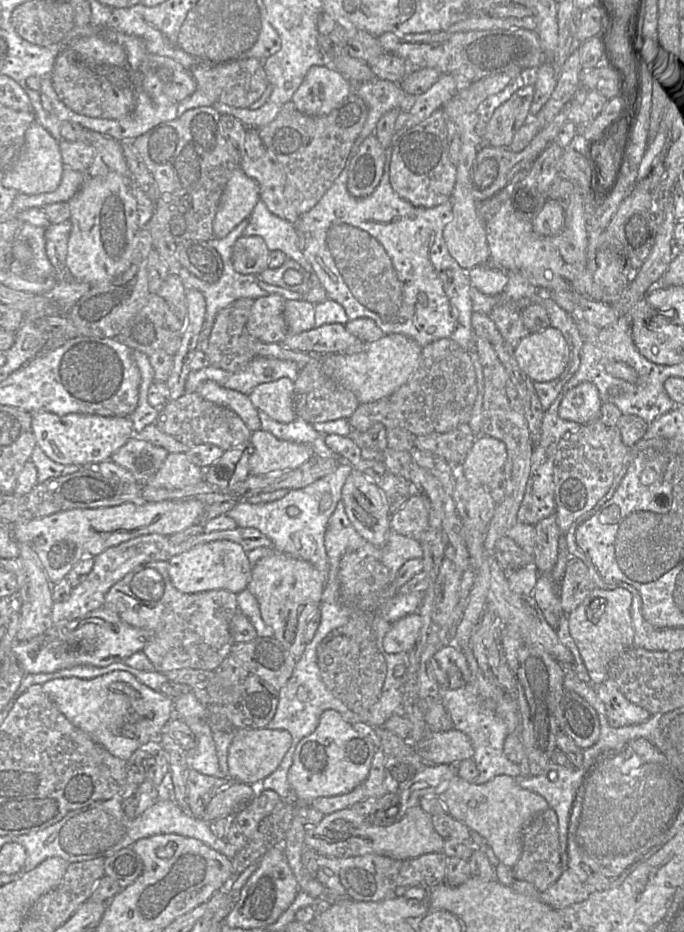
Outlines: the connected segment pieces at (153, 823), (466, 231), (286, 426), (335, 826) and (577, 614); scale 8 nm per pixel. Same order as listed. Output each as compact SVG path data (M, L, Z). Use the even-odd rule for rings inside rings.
M170 799L157 800L132 821L129 837L133 837L134 842L154 835L178 834L200 840L229 859L238 852L225 838L218 838L211 832L209 822L185 813Z
M461 139L459 159L456 165L456 181L450 198L453 217L443 230L443 238L450 255L464 269L471 269L477 265L490 261L490 251L487 242L486 221L478 214L478 203L470 190L469 174L478 148L470 141Z
M259 410L259 418L261 422L261 429L270 432L276 438L281 440L287 440L297 443L303 443L310 445L314 450L314 455L322 458L337 458L342 462L342 459L338 457L325 443L325 436L327 434L322 434L317 432L313 425L303 420L302 418L297 417L292 422L281 423L270 418L265 412Z
M420 806L409 808L403 818L390 826L372 825L367 817L354 812L351 807L325 815L316 825L307 829L305 847L315 850L319 855L330 858L346 858L376 854L405 860L423 854L443 852L445 839L432 824L431 816Z
M594 588L584 602L568 615L570 634L594 685L608 679L609 664L615 657L635 647L631 603L632 594L626 589L608 591Z

